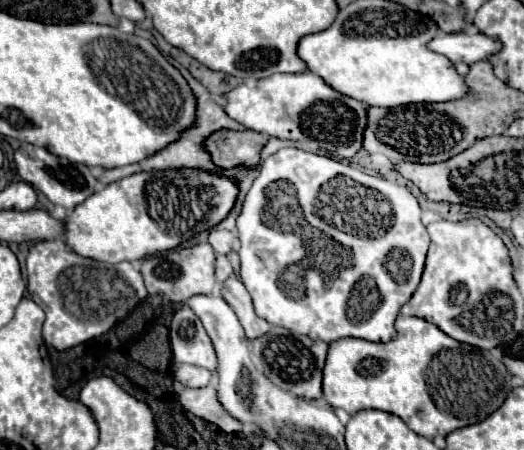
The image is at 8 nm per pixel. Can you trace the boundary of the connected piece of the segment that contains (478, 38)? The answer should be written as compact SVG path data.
M437 33L437 37L433 37L429 41L429 49L449 57L449 61L453 63L475 63L481 59L487 59L491 53L499 51L499 41L483 35L483 33L475 33L475 35L465 35L465 33Z

